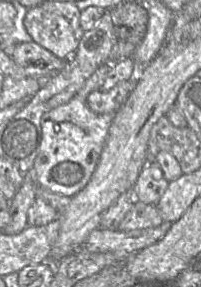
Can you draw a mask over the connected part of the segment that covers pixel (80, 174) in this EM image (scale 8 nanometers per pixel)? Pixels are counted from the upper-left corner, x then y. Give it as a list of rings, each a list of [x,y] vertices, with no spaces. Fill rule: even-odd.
[[[108,63],[100,65],[73,98],[43,114],[41,141],[33,166],[33,178],[38,186],[53,193],[72,197],[89,182],[115,113],[95,113],[88,107],[86,99],[91,92],[101,88],[110,65]]]

